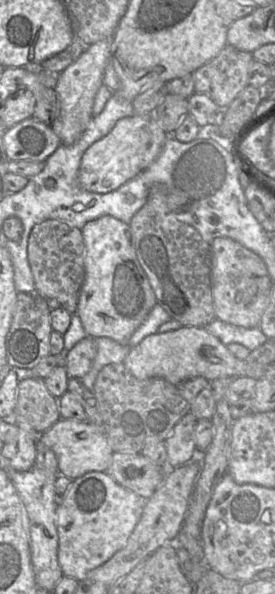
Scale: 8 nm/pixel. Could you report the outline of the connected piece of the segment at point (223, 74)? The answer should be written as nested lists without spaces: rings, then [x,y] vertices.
[[[227,44],[209,63],[193,74],[195,93],[204,94],[221,109],[226,109],[249,85],[248,68],[254,60],[252,53]]]

